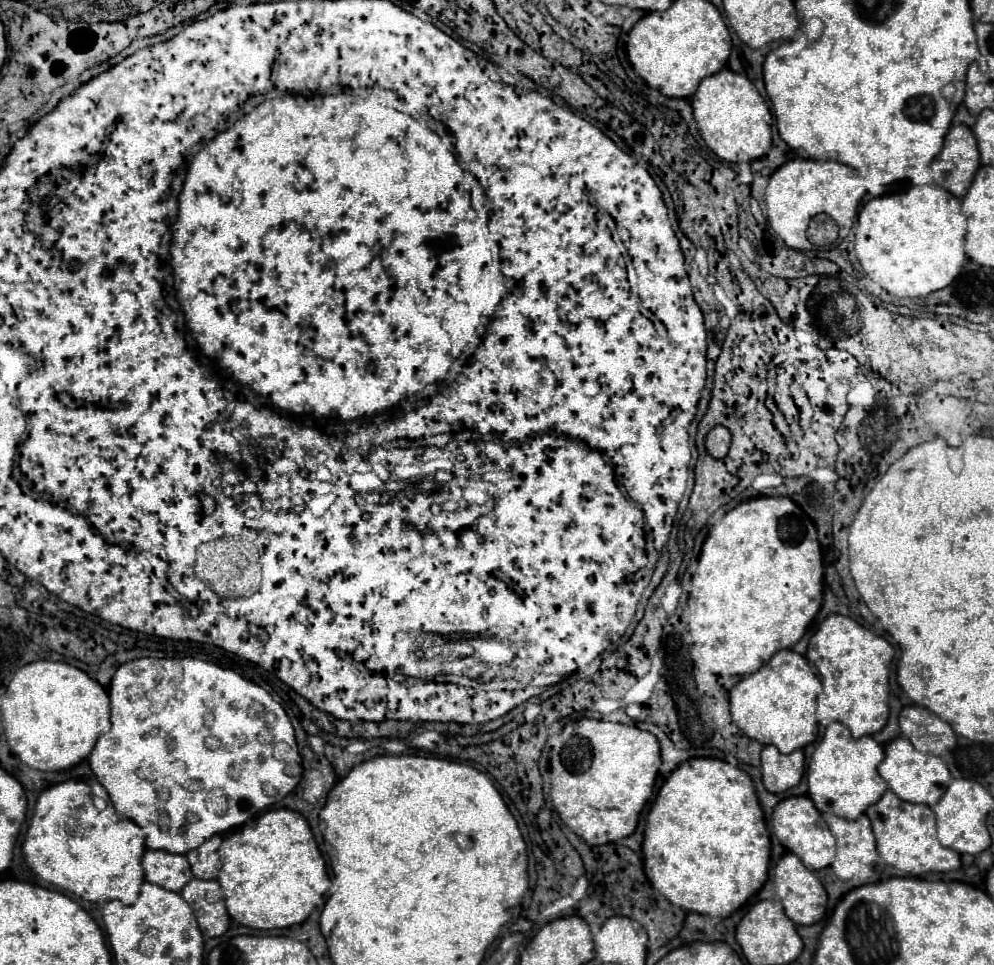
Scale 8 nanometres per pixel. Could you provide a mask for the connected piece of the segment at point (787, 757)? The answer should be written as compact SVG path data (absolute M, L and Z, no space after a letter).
M766 745L762 749L762 779L764 787L772 793L786 791L800 783L804 775L804 751L780 753L778 747Z

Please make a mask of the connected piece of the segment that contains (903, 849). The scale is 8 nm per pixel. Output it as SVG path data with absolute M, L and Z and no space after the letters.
M890 789L878 803L866 809L876 835L878 851L884 861L904 873L924 875L928 871L952 871L960 867L960 855L954 849L946 849L936 837L936 817L930 805L902 801Z

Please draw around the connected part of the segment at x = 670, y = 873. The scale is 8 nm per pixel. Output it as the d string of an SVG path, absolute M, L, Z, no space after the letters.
M714 757L682 761L660 787L644 830L644 871L670 903L727 918L767 880L771 843L750 775Z

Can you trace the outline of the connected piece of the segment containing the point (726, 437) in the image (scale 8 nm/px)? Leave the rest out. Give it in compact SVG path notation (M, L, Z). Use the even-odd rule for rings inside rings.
M716 425L710 429L708 437L706 437L706 447L710 451L710 455L714 457L726 457L732 445L732 433L728 427L724 425Z

